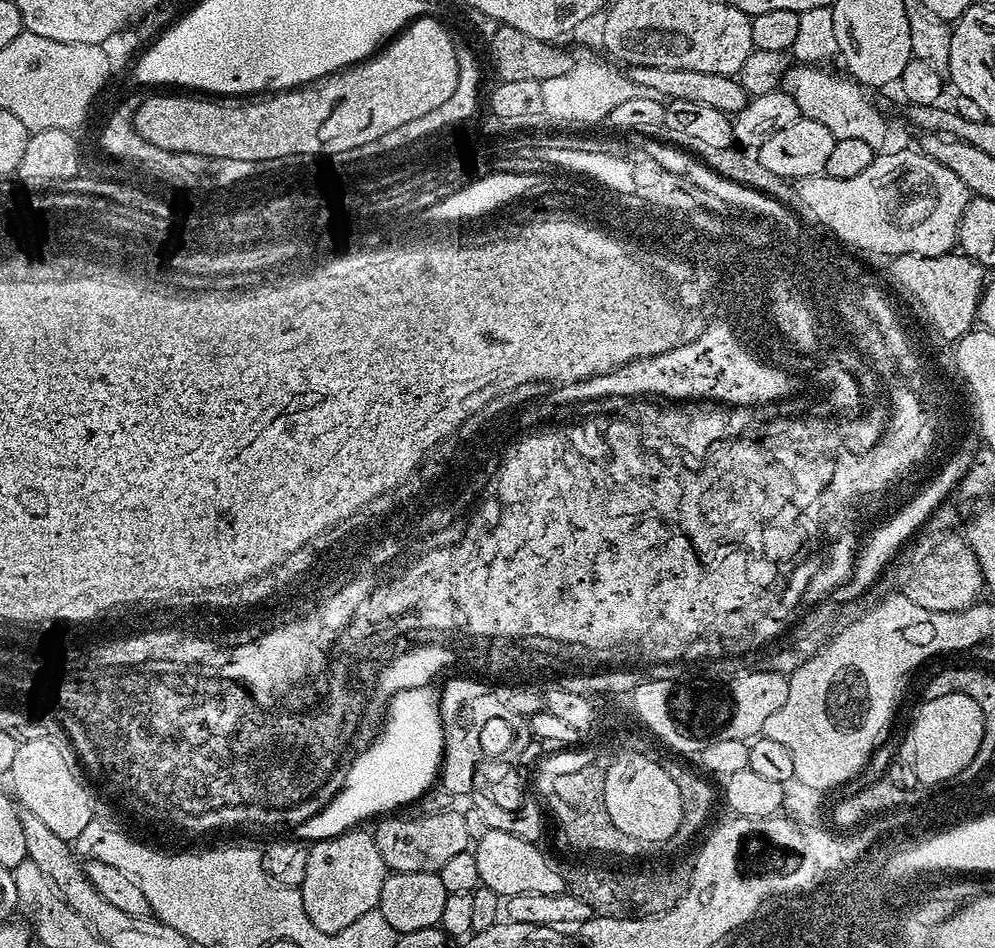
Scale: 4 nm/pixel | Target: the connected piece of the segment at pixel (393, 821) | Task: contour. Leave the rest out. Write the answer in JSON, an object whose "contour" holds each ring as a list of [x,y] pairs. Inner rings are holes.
{"contour":[[[432,812],[429,816],[388,814],[374,828],[378,854],[382,854],[385,869],[392,872],[439,872],[450,858],[469,851],[468,828],[448,812]]]}

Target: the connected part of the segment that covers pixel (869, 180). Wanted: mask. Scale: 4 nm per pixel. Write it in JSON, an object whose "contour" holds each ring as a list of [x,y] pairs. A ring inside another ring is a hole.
{"contour":[[[889,150],[881,151],[879,154],[873,155],[870,166],[866,166],[866,170],[862,170],[862,174],[854,174],[854,178],[830,178],[823,174],[819,176],[805,176],[798,184],[798,200],[801,205],[812,204],[812,208],[816,208],[817,215],[826,224],[830,224],[837,232],[840,232],[840,237],[844,240],[853,240],[857,246],[857,253],[873,252],[876,256],[885,256],[891,258],[897,256],[946,256],[949,255],[957,247],[958,233],[960,230],[960,219],[966,210],[970,199],[970,193],[966,185],[960,181],[944,164],[933,158],[931,155],[923,156],[920,152],[888,152]]]}

